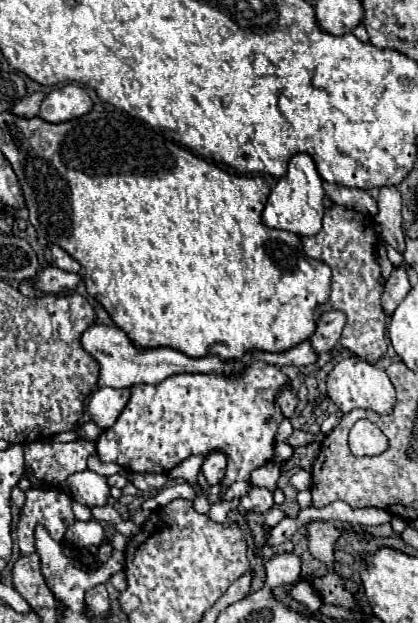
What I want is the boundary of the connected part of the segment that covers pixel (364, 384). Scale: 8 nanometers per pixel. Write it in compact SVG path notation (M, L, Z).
M357 356L343 358L339 364L333 366L333 370L327 376L327 394L343 414L347 414L353 408L369 408L379 414L387 414L395 404L395 388L385 370L379 370Z

